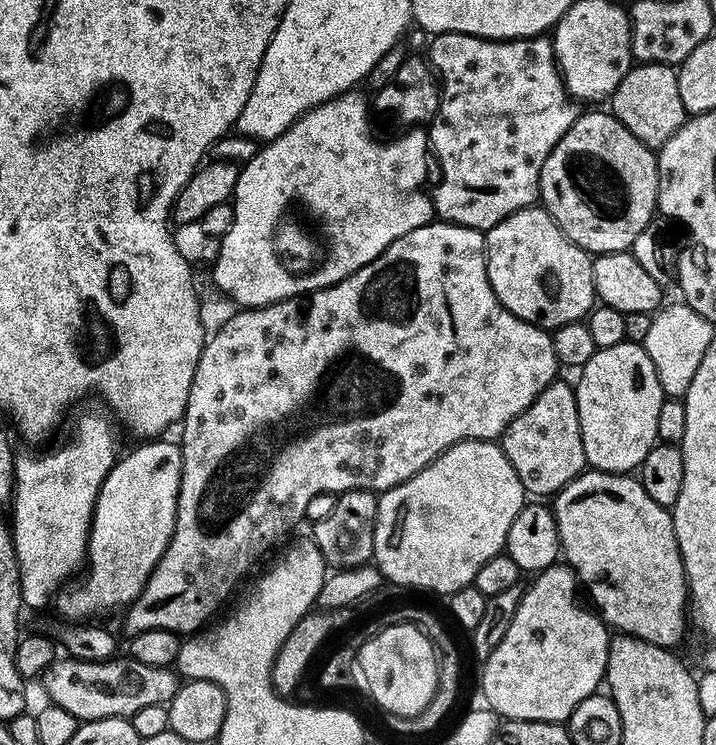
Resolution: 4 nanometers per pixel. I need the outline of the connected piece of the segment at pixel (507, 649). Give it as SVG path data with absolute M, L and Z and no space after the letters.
M557 562L544 569L536 580L524 589L524 597L517 606L513 621L506 630L505 637L487 660L483 661L484 677L480 684L484 687L487 707L504 720L541 720L547 724L567 721L568 715L582 702L582 698L593 695L596 688L605 683L608 671L608 645L610 629L595 611L583 608L576 601L578 581L576 573L567 563Z

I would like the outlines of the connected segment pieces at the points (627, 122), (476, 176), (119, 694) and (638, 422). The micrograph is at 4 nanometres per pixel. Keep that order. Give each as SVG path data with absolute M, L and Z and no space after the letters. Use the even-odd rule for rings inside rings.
M637 63L628 69L610 97L610 111L616 120L622 122L638 142L653 150L661 148L686 119L676 73L677 69L670 64Z
M437 32L431 37L432 45L426 51L426 59L438 77L440 90L440 111L438 118L430 124L430 152L440 163L440 185L434 191L434 212L441 221L449 224L461 224L467 228L487 230L502 222L519 208L530 208L537 203L540 194L540 171L554 146L570 130L578 115L577 105L564 89L564 79L556 66L556 55L551 39L547 35L527 36L524 40L483 40L480 36L471 36L461 32Z
M57 658L42 673L48 700L69 712L80 722L111 716L131 718L142 706L158 706L172 701L178 687L178 676L171 667L146 666L131 658L106 661L84 661ZM173 672L173 673L172 673Z
M625 342L618 346L598 348L594 358L590 358L590 362L579 369L578 376L580 381L574 384L578 426L582 430L582 450L588 464L597 472L635 473L646 454L650 454L658 442L658 410L662 410L662 402L666 399L654 370L654 362L650 362L650 354L646 354L643 343Z

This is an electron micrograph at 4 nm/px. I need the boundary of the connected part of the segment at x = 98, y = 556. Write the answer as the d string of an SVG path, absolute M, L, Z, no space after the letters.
M169 438L140 442L133 452L126 451L106 474L88 532L84 581L60 588L54 607L68 622L84 622L99 612L127 609L142 594L146 582L158 566L176 525L178 494L184 469L179 443Z

